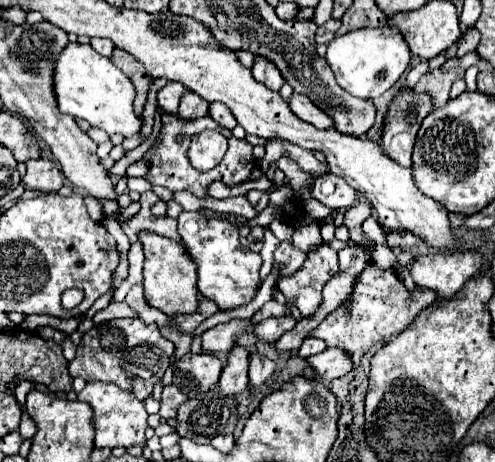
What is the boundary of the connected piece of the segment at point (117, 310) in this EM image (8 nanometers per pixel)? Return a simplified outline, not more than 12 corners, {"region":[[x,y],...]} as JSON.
{"region":[[110,302],[96,312],[94,324],[114,318],[134,318],[136,312],[126,302]]}

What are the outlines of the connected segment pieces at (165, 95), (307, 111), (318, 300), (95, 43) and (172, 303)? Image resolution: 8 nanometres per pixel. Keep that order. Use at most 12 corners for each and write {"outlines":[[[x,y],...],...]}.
{"outlines":[[[168,82],[158,92],[158,104],[170,114],[188,92],[182,84]],[[302,94],[288,100],[292,112],[316,128],[332,128],[332,118]],[[322,244],[278,290],[304,318],[322,304],[322,286],[338,272]],[[92,38],[98,54],[112,56],[114,44],[106,38]],[[140,232],[144,296],[166,316],[198,308],[196,262]]]}

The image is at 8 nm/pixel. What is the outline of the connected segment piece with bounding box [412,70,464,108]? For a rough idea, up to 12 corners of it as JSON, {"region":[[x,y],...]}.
{"region":[[432,70],[420,78],[412,92],[430,94],[432,106],[442,108],[450,100],[454,80],[464,76]]}

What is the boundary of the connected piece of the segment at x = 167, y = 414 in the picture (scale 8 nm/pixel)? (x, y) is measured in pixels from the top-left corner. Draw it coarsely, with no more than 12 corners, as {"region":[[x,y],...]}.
{"region":[[166,386],[160,400],[160,416],[176,418],[188,396],[176,386]]}

